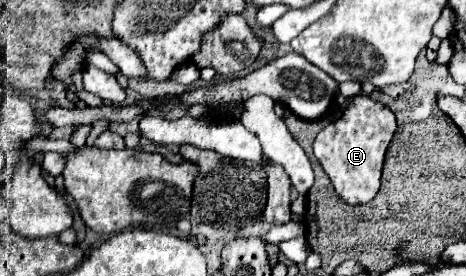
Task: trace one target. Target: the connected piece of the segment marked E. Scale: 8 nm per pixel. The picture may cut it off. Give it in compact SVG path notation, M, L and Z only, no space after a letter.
M354 96L348 102L342 116L338 120L334 120L332 124L328 124L316 136L316 140L314 140L314 156L318 158L320 166L328 174L328 178L332 180L332 186L334 186L336 194L346 204L366 204L378 194L378 190L380 190L380 172L382 172L382 164L384 164L384 152L386 152L386 148L388 148L388 144L392 140L394 130L396 130L396 118L390 112L390 108L386 108L382 102L374 102L368 96Z

